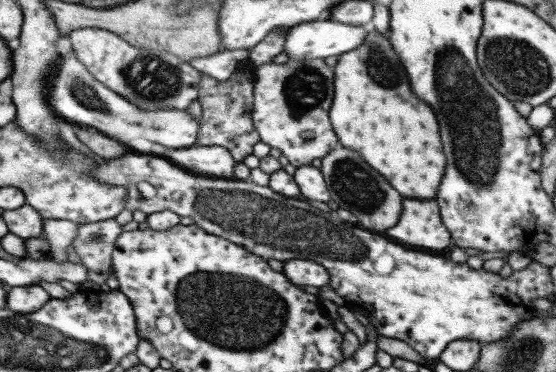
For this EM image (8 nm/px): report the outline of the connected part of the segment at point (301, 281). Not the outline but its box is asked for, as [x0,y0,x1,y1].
[283,260,329,288]

